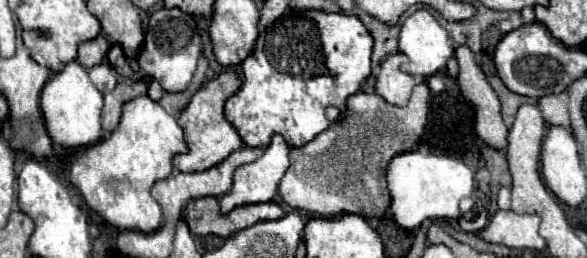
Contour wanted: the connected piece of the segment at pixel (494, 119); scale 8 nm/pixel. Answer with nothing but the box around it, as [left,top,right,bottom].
[455,44,509,150]

